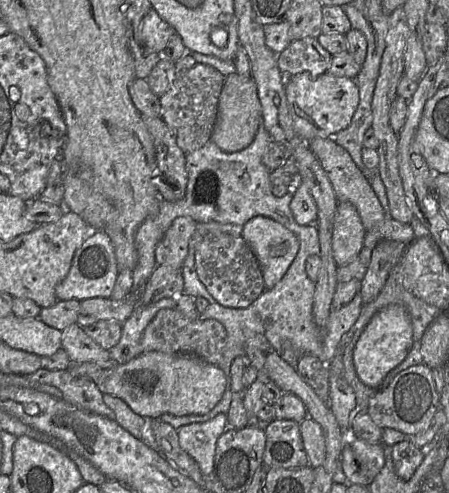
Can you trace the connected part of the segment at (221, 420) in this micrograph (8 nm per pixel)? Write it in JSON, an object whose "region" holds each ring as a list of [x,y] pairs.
{"region":[[[220,413],[209,421],[176,430],[180,447],[197,462],[204,477],[213,471],[216,444],[227,428],[227,414]]]}

